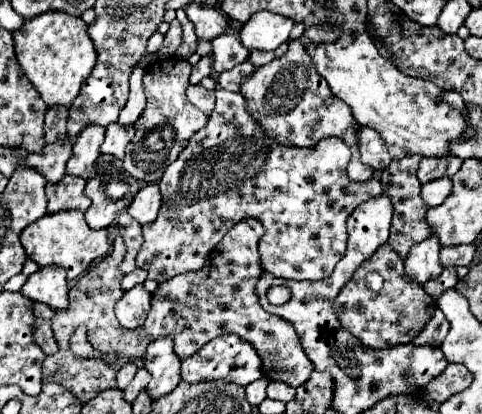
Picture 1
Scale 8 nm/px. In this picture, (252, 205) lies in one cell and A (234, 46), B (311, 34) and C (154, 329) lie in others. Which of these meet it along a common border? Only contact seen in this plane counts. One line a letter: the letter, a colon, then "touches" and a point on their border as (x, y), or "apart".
A: touches (232, 68)
B: touches (295, 145)
C: touches (221, 240)

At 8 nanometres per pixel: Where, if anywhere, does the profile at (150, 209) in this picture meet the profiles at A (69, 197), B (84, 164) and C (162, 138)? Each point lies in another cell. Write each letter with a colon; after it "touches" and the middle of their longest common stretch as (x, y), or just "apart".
A: apart
B: apart
C: touches (150, 183)

